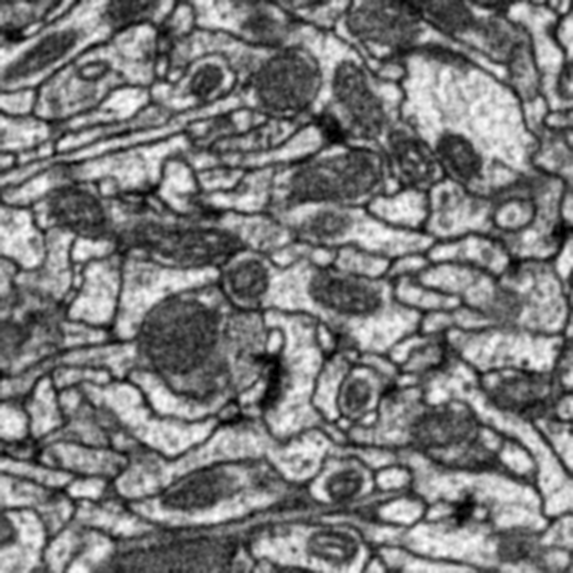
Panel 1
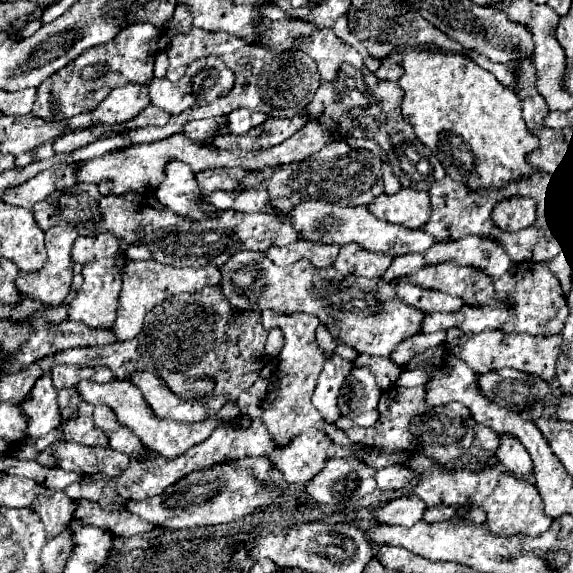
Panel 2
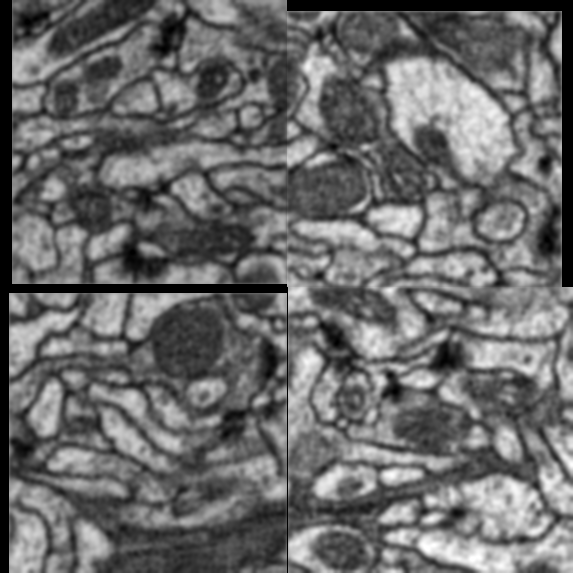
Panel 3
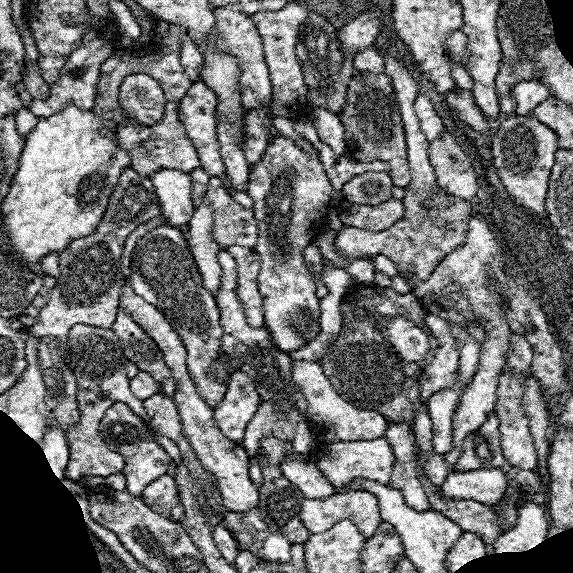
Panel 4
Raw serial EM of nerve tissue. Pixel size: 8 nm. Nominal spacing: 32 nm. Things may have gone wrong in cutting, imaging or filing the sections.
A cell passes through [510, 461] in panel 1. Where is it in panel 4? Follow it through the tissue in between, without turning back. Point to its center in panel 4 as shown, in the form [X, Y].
[361, 33]

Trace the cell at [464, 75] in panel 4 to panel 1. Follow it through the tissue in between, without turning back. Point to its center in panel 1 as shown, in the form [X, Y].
[441, 510]

